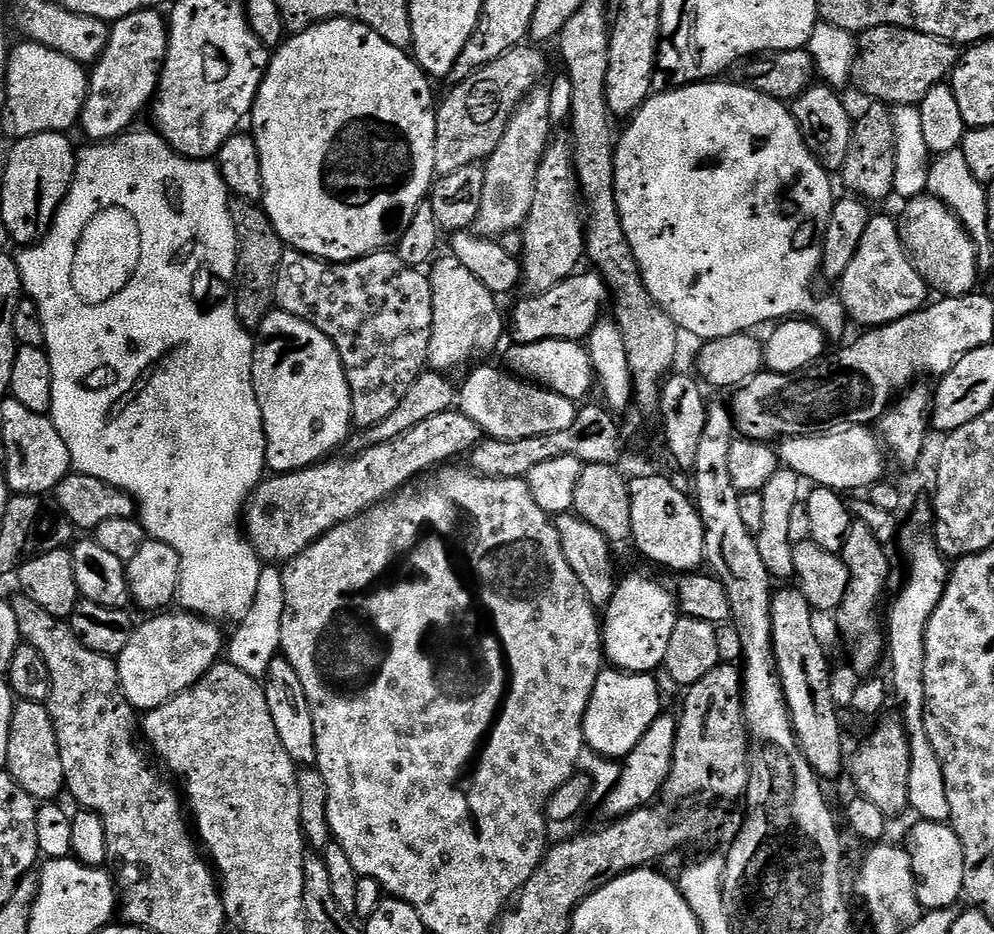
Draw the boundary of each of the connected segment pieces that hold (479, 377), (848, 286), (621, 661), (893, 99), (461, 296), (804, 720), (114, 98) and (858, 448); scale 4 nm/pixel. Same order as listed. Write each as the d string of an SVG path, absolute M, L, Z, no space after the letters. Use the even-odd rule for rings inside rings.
M484 366L473 367L467 373L468 381L458 392L458 408L478 425L485 437L493 440L534 438L538 434L566 430L570 422L574 422L578 408L570 398L562 398L562 394L554 394L548 388L521 380L507 370L499 372L496 368L480 367Z
M880 214L873 215L870 226L866 226L866 231L862 233L858 252L851 259L850 266L846 266L846 274L842 274L838 288L838 298L844 304L849 321L868 324L864 326L889 324L912 316L930 300L930 287L912 265L899 236L897 221Z
M628 576L619 581L614 590L614 598L610 598L608 607L602 612L602 635L604 638L604 655L609 665L615 666L626 672L646 672L649 674L655 673L661 667L666 658L666 646L670 646L670 634L674 634L674 626L678 619L678 601L671 591L668 592L656 580L651 580L648 576Z
M874 26L859 33L851 87L872 96L873 101L889 106L919 105L935 84L945 83L958 63L957 45L947 40L898 26Z
M442 256L431 265L432 272L428 276L434 318L427 367L433 372L452 374L455 368L467 369L473 362L483 361L480 360L483 356L490 355L499 346L500 339L506 336L506 320L500 317L500 308L496 305L499 304L498 297L486 290L486 286L482 286L482 282L478 282L478 278L474 278L456 256Z
M780 586L773 591L772 605L770 606L770 618L772 619L772 649L776 654L776 672L780 675L780 685L784 691L784 701L788 707L788 715L792 718L792 733L796 735L796 745L800 747L800 753L806 758L806 762L810 762L810 766L816 771L816 775L821 781L836 780L840 776L840 771L846 768L846 752L844 756L844 728L840 725L840 716L836 713L836 696L832 693L832 668L828 665L828 656L824 653L824 648L820 645L820 636L816 633L816 624L812 621L814 610L810 606L810 602L806 602L806 598L796 586Z
M159 8L126 14L126 18L111 25L106 50L91 65L86 102L80 114L78 128L89 136L89 141L103 142L124 135L135 125L132 123L139 118L140 111L151 105L168 53L169 31L169 21Z
M850 424L835 430L825 430L814 436L793 436L785 439L779 445L778 455L787 467L793 468L805 481L813 480L813 485L849 494L855 488L870 489L885 475L884 456L880 453L879 442L881 444L871 427Z

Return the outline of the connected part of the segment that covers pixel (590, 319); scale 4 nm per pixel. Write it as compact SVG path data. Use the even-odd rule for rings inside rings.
M595 270L581 271L563 280L548 292L525 295L525 300L516 304L510 316L510 336L518 344L533 344L543 340L575 340L583 341L590 330L602 319L600 312L610 300L610 293L599 272Z

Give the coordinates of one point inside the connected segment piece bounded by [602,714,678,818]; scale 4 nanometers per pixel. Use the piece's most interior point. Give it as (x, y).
(644, 771)

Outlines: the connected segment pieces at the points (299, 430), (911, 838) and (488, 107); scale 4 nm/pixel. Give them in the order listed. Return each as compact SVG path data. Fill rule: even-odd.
M273 310L263 320L259 328L255 329L254 347L252 349L252 385L254 386L254 394L258 398L258 406L262 410L262 422L264 423L264 433L266 434L266 464L273 473L297 472L299 468L310 468L313 464L321 463L325 458L331 457L335 453L332 451L339 444L341 447L353 431L352 395L350 394L350 386L342 366L342 358L338 354L334 342L330 342L330 338L326 338L326 334L322 334L322 330L310 326L310 322L306 322L294 314Z
M917 819L916 825L908 832L908 844L906 844L906 851L910 854L910 862L912 863L912 869L916 875L916 893L918 894L918 902L921 909L931 910L933 908L951 908L957 902L956 899L961 899L964 896L964 847L962 842L958 838L958 834L953 830L951 823L940 823L938 821L928 821L923 819Z
M517 46L502 58L470 73L461 84L452 84L439 101L436 110L436 141L434 158L439 175L450 174L462 166L487 161L492 151L502 142L508 119L516 113L524 97L541 83L548 60L536 46Z

